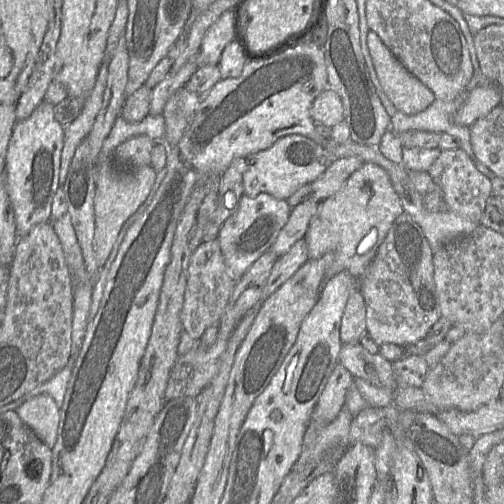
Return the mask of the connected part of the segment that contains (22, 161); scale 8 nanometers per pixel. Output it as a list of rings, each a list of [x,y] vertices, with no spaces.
[[[45,100],[24,120],[14,125],[5,159],[5,186],[15,218],[18,238],[29,233],[37,224],[50,221],[53,198],[59,188],[59,172],[64,126],[54,116],[54,105]]]

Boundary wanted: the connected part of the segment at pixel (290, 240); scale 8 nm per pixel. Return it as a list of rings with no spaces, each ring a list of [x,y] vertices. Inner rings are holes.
[[[305,199],[291,209],[287,223],[280,230],[275,242],[269,249],[278,258],[287,253],[298,240],[304,238],[311,219],[317,213],[319,202],[321,201]]]

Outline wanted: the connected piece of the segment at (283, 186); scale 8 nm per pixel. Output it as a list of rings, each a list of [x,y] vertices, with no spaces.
[[[298,134],[284,136],[278,139],[270,148],[250,154],[246,157],[247,167],[243,174],[244,194],[255,197],[267,193],[279,200],[286,200],[299,188],[311,184],[319,178],[335,158],[321,145]]]

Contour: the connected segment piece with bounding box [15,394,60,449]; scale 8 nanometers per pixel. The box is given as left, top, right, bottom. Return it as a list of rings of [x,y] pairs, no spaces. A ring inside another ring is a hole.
[[[39,395],[15,409],[20,419],[51,449],[57,440],[60,408],[49,395]]]

